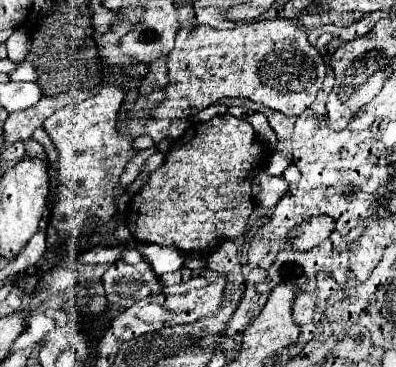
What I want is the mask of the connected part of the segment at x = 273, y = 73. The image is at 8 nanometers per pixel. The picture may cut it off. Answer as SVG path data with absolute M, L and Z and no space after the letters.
M263 19L243 23L235 29L215 29L209 25L193 25L185 21L177 33L175 47L167 55L169 85L165 87L167 97L151 111L151 119L189 119L201 109L217 103L221 97L245 97L253 103L271 107L287 117L301 115L313 101L325 77L323 57L315 47L309 45L307 35L301 27L289 23L287 19Z

